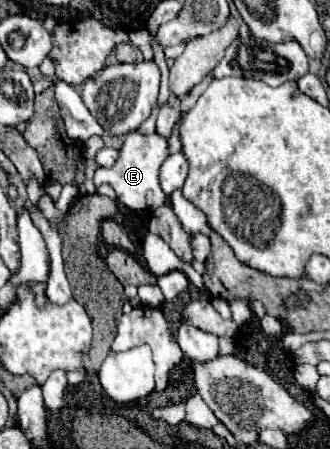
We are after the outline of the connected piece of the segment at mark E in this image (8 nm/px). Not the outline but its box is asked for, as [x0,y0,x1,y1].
[95,131,169,211]

